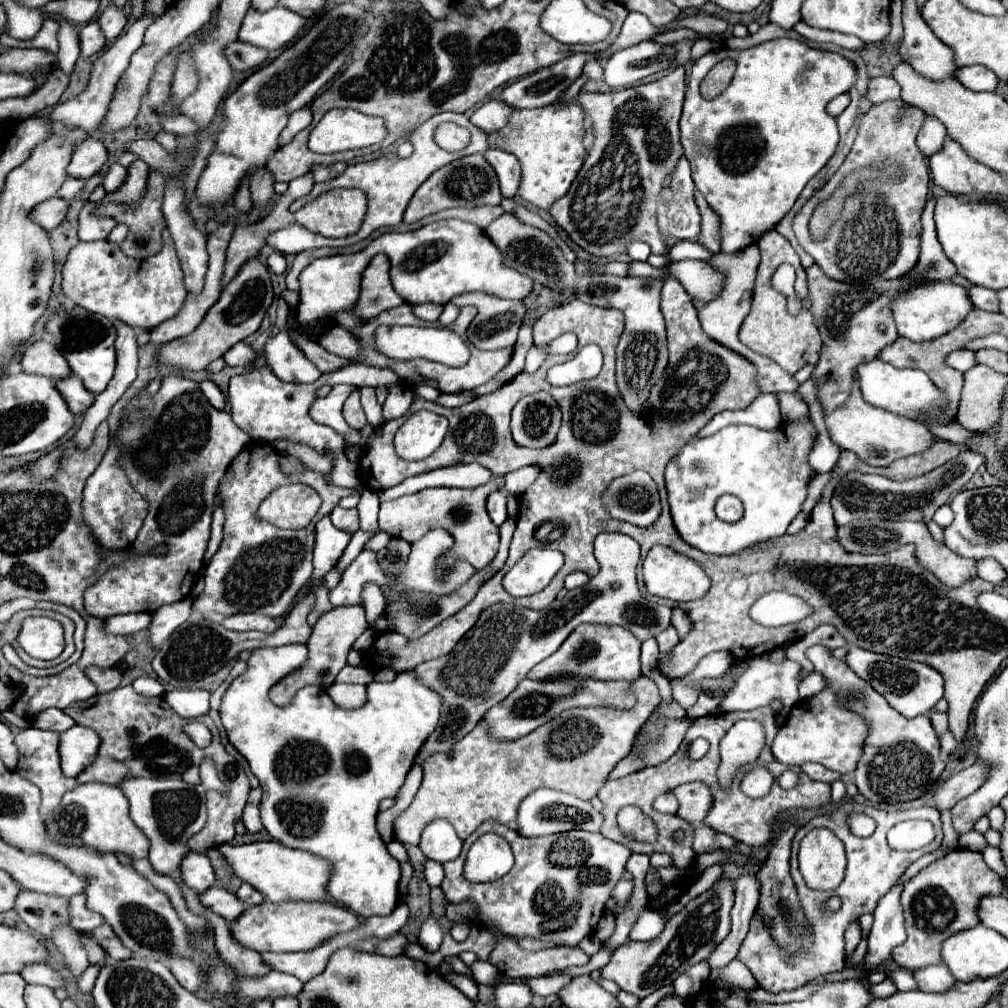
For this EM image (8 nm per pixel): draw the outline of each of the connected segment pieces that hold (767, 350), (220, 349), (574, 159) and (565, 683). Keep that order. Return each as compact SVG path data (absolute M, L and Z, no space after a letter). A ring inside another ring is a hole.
M760 239L758 241L760 253L762 253L762 261L756 273L756 281L754 281L754 299L752 299L752 311L748 313L748 317L744 319L742 327L740 327L740 341L750 347L752 351L772 359L774 363L778 363L788 375L794 375L798 369L802 369L804 365L816 365L818 363L818 353L822 347L822 339L818 335L818 329L812 321L810 311L802 309L798 315L790 315L786 309L788 299L778 293L772 291L770 287L770 277L776 271L776 267L780 263L790 263L796 271L798 271L798 279L796 279L796 293L798 295L806 295L806 271L800 265L800 259L796 255L796 251L792 249L792 245L786 239Z
M258 257L246 261L240 267L238 275L224 287L220 299L208 309L208 313L204 315L200 325L190 335L174 339L166 345L160 345L160 349L156 353L158 363L172 365L172 367L186 369L186 371L202 371L208 363L222 357L232 345L236 345L238 341L256 333L256 329L260 327L260 323L266 315L266 309L272 303L272 297L274 297L268 267L264 267L256 259Z
M564 93L554 101L554 105L514 111L504 129L488 135L490 147L508 151L518 157L522 167L518 195L542 209L550 209L554 201L566 195L588 155L588 145L584 141L584 111L578 107L578 101L562 103L562 97Z
M522 679L518 687L506 697L506 701L488 709L482 721L488 725L488 735L496 741L512 741L528 735L542 723L554 719L564 709L572 707L594 707L610 705L620 709L630 709L634 705L634 695L628 691L628 681L592 681L592 679L552 679L552 681L532 681Z

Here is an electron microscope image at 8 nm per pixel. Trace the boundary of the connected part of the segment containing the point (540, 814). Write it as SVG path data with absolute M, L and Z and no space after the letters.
M538 789L520 803L518 825L520 825L520 833L524 837L552 835L552 833L570 831L570 829L584 829L584 831L590 831L590 833L598 833L600 827L602 827L602 813L592 809L592 805L588 801L582 801L574 795L558 793L558 791L552 791L552 789Z

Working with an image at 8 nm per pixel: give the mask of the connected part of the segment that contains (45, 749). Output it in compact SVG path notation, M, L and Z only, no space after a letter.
M28 727L28 729L22 729L20 733L16 733L14 743L16 743L18 753L20 753L16 771L18 771L24 779L32 781L32 783L42 791L40 813L42 813L42 815L48 815L48 813L60 803L60 799L64 797L64 793L76 787L76 779L70 779L70 777L66 777L66 775L60 771L58 733L56 733L56 731L42 731L42 729L36 729L36 727Z

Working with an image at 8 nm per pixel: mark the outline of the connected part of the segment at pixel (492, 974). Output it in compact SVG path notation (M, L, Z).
M474 961L472 965L468 965L474 973L474 979L478 983L486 983L486 985L494 985L496 977L498 977L498 969L494 965L490 965L488 961Z

